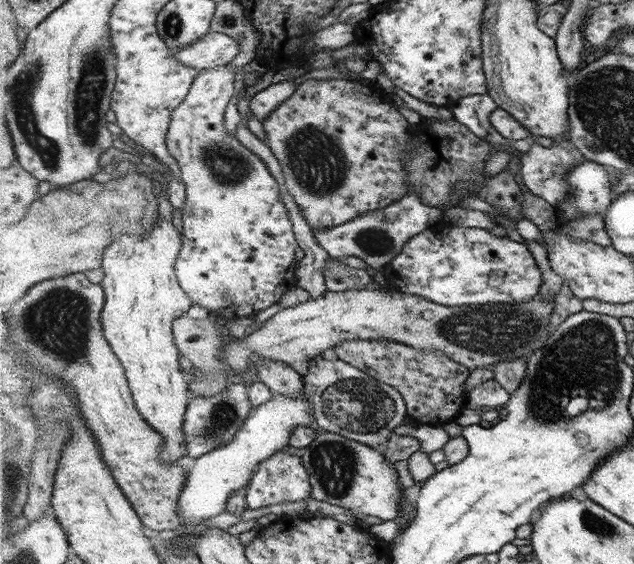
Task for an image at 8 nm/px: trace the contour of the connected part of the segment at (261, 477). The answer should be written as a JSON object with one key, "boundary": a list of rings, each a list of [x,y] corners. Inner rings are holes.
{"boundary":[[[286,450],[279,451],[259,465],[246,491],[248,509],[259,509],[284,501],[301,501],[307,499],[313,491],[310,484],[309,471],[302,464],[299,454],[289,454]]]}

